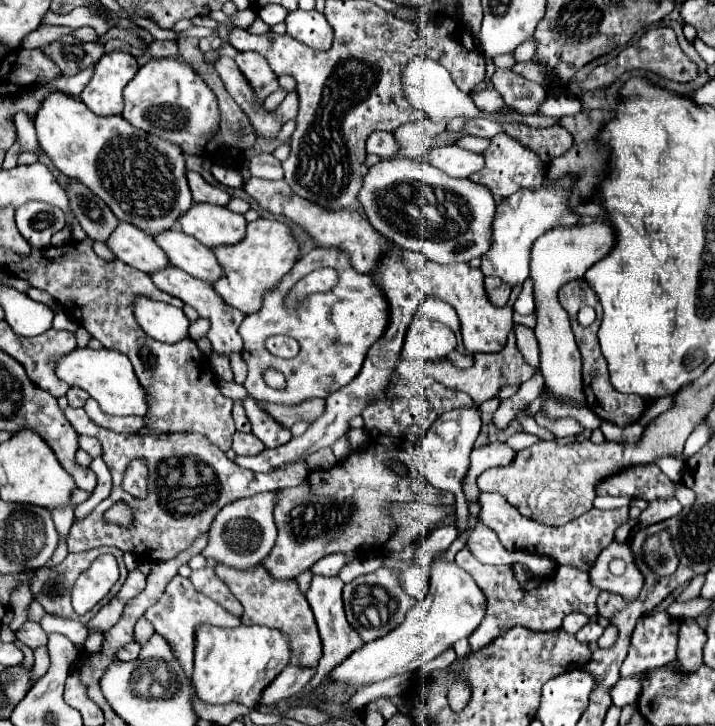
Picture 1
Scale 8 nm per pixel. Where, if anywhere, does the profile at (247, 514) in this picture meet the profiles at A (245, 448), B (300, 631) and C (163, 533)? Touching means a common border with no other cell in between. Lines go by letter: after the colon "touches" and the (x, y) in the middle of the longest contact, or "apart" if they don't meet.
A: apart
B: touches (237, 568)
C: touches (240, 498)

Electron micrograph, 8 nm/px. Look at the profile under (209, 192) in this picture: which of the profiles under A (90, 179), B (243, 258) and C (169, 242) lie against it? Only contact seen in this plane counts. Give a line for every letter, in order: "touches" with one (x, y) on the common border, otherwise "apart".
A: touches (188, 186)
B: apart
C: apart

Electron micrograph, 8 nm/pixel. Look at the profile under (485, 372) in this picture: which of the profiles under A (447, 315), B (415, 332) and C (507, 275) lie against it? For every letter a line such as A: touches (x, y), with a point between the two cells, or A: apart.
A: apart
B: touches (439, 360)
C: apart

